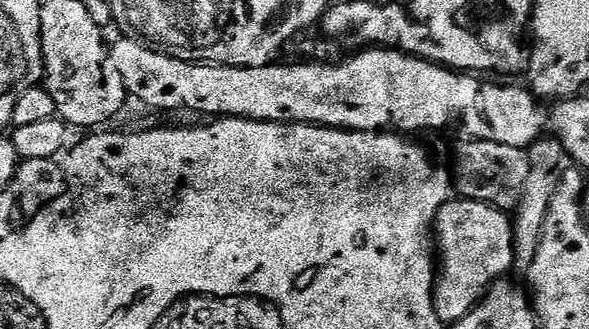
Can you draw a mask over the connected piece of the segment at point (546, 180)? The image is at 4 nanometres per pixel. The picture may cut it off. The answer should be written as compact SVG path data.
M541 138L527 149L528 161L530 162L530 174L526 174L526 182L520 201L514 210L513 217L513 269L518 273L529 273L537 258L537 250L540 239L547 225L548 208L553 200L562 178L567 174L570 167L570 159L563 144L557 138Z

